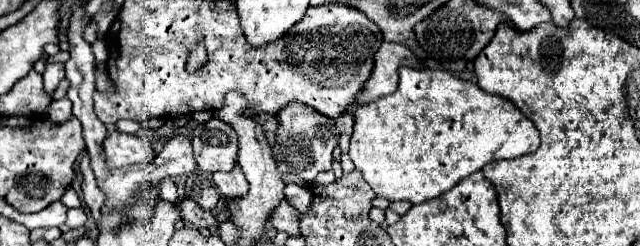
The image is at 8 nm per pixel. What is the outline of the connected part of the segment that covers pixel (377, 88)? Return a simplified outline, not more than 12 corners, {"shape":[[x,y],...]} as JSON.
{"shape":[[383,42],[359,94],[365,104],[397,88],[397,68],[423,68],[407,46]]}

